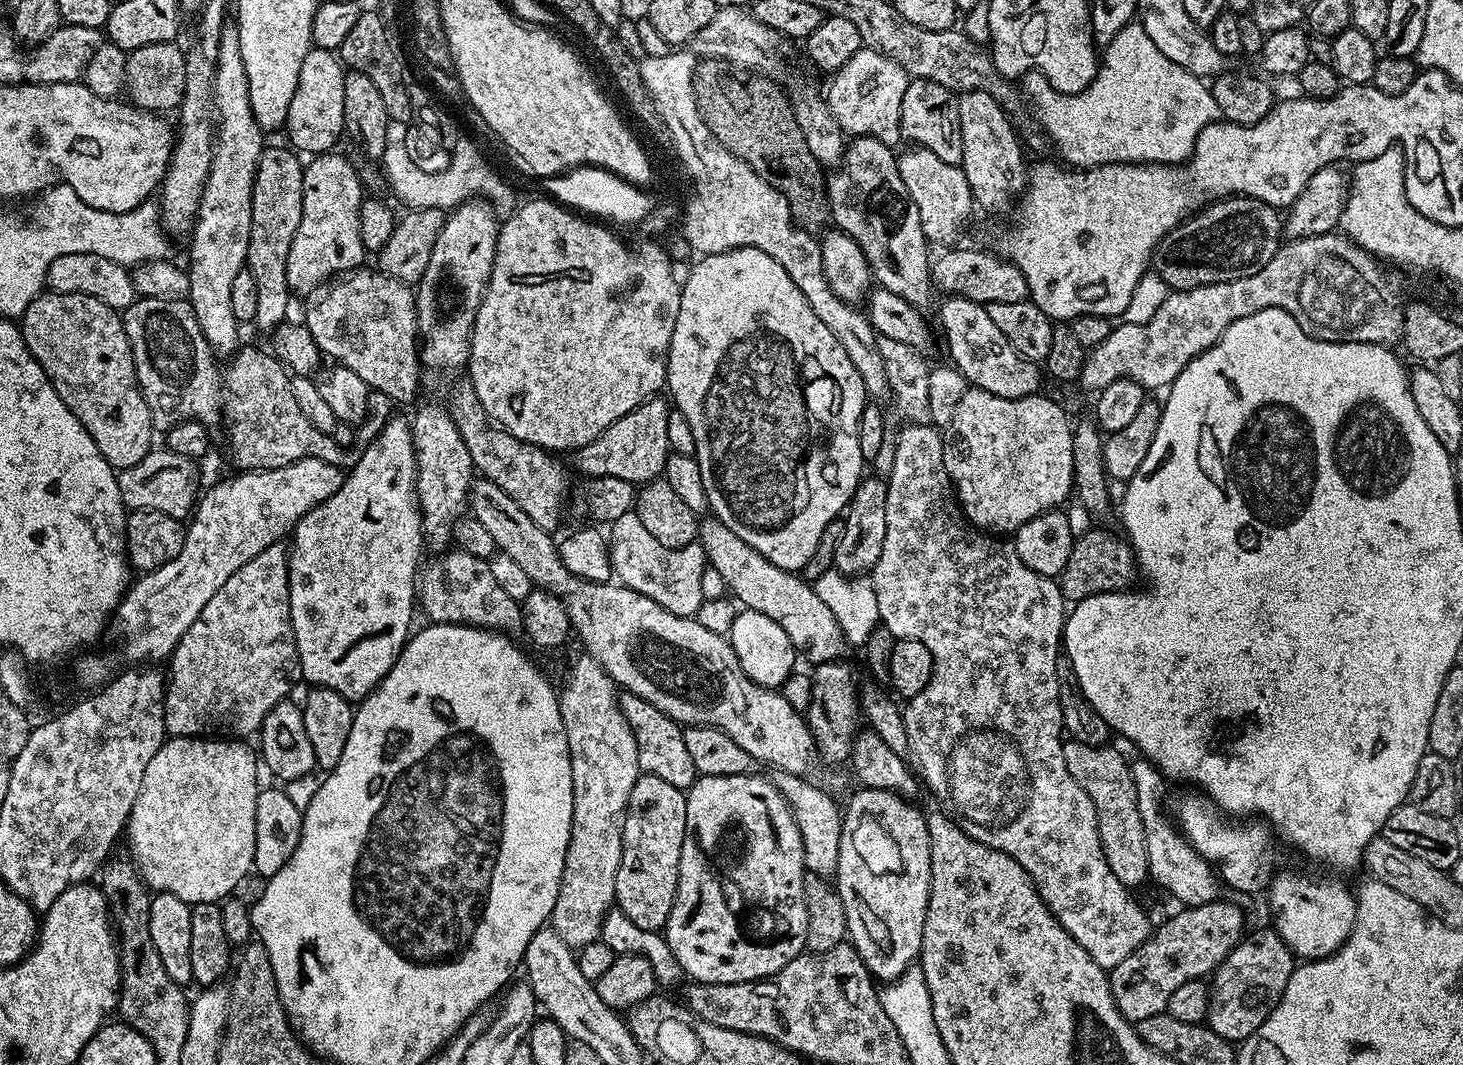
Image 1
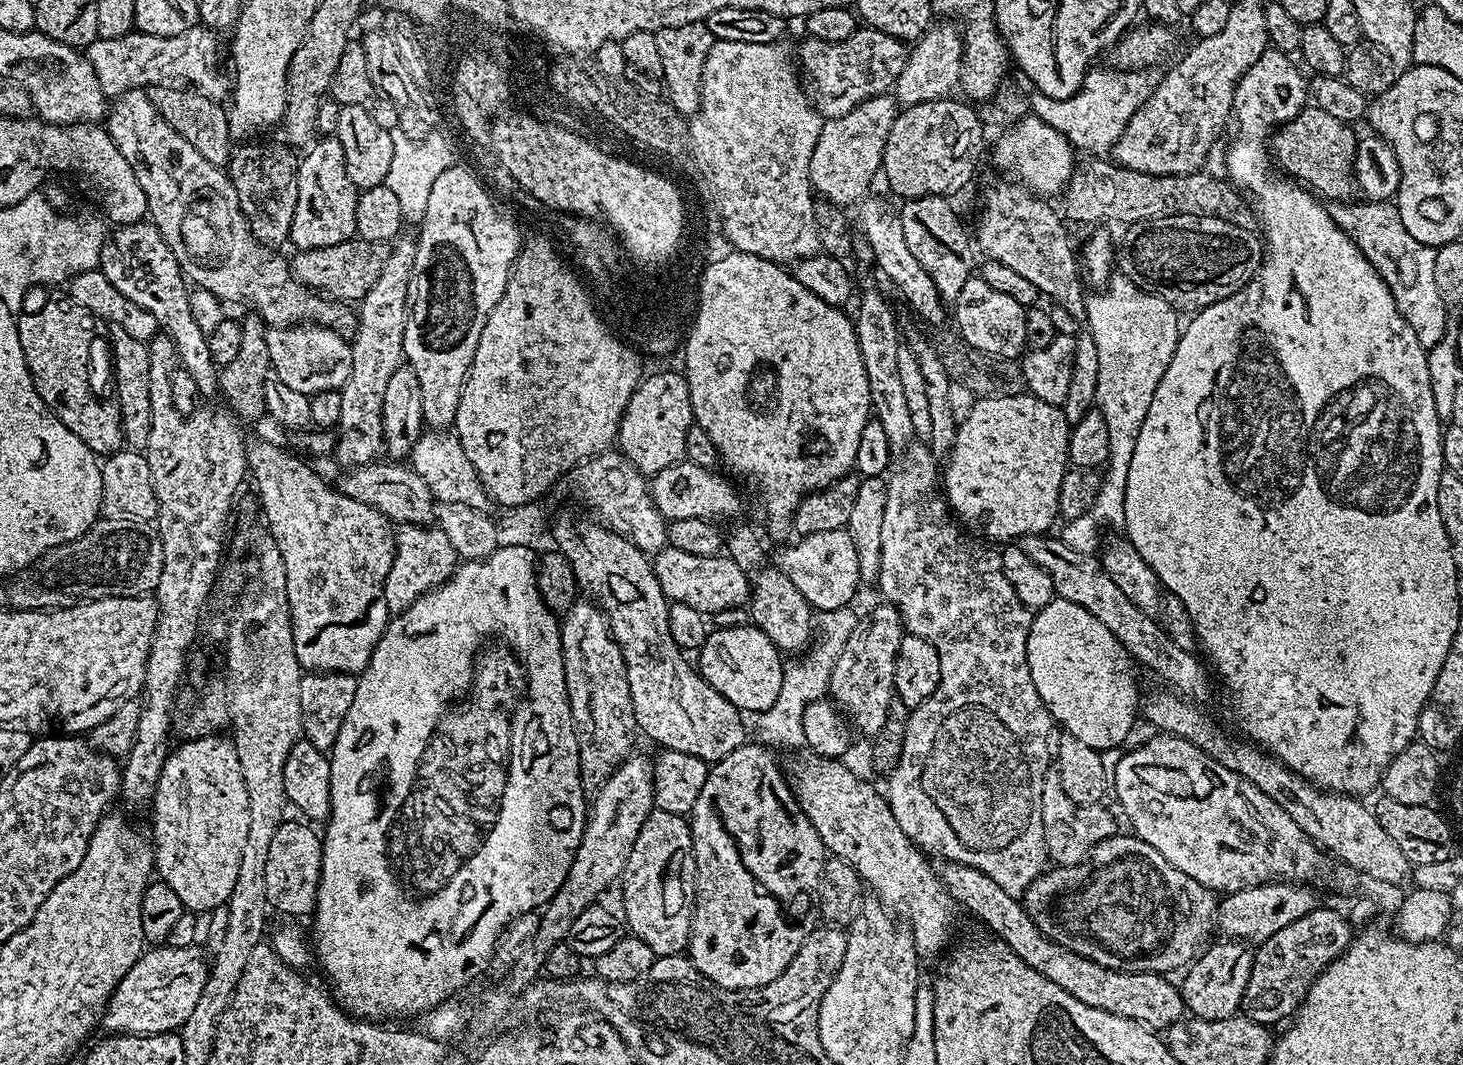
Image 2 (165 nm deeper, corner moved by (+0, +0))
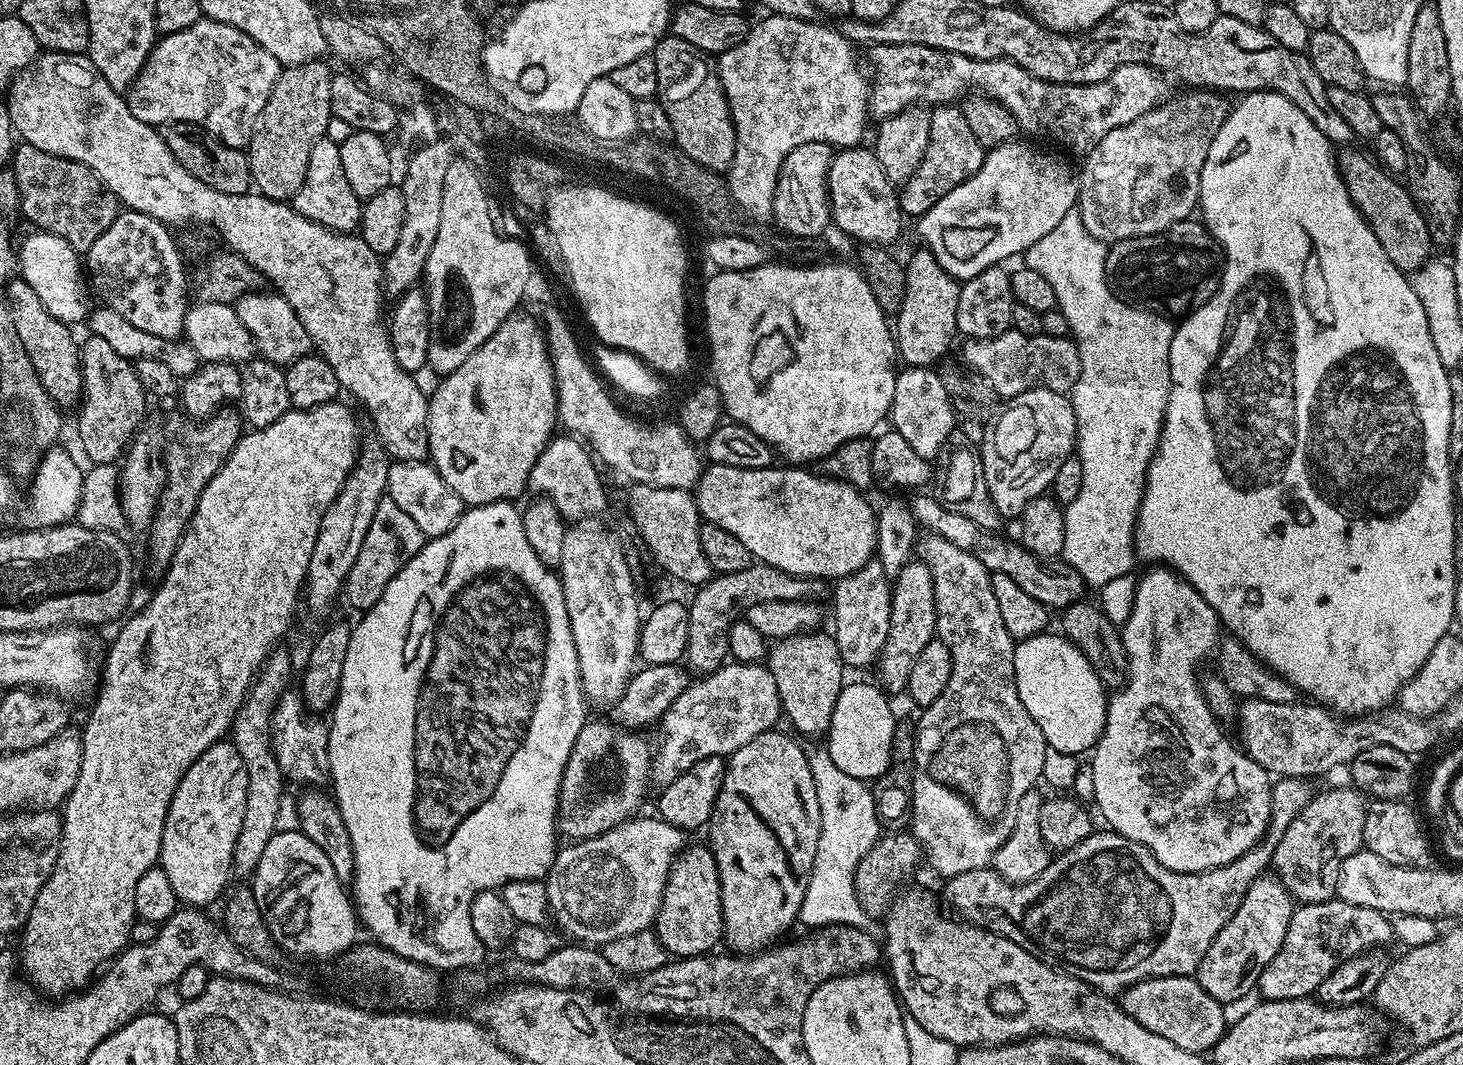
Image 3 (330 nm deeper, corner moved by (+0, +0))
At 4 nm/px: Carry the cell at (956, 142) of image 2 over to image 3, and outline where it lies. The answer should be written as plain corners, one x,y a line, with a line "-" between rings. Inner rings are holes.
941,104
933,107
931,114
930,142
926,146
926,154
918,170
914,170
914,174
898,192
900,210
905,217
919,218
929,215
938,198
950,194
954,186
973,176
984,161
986,150
980,145
978,138
974,138
963,111
956,104

